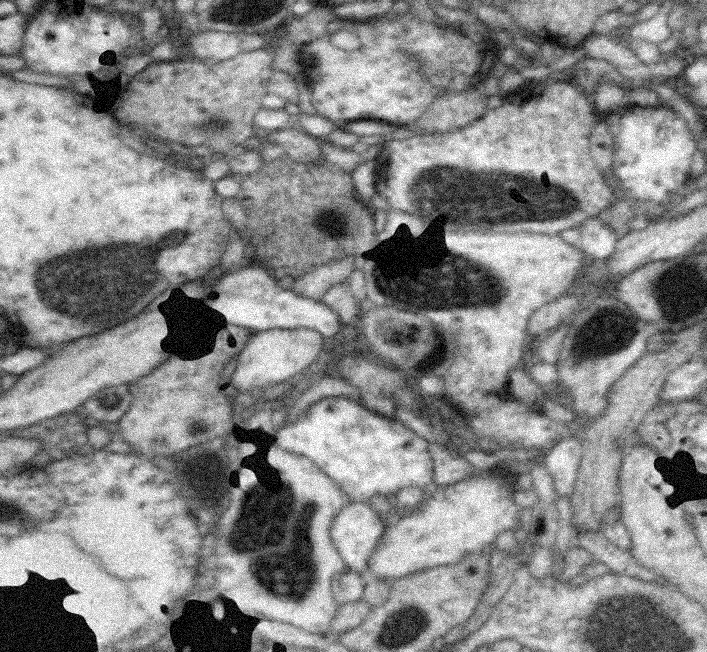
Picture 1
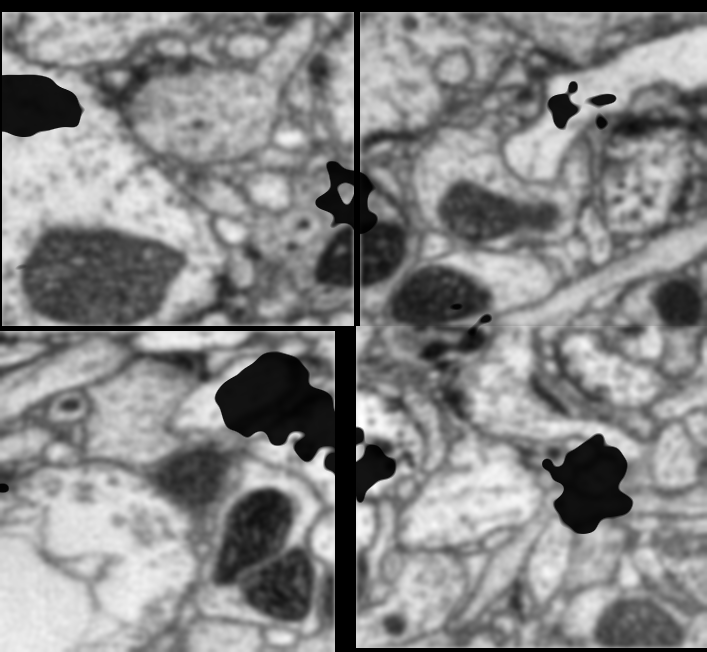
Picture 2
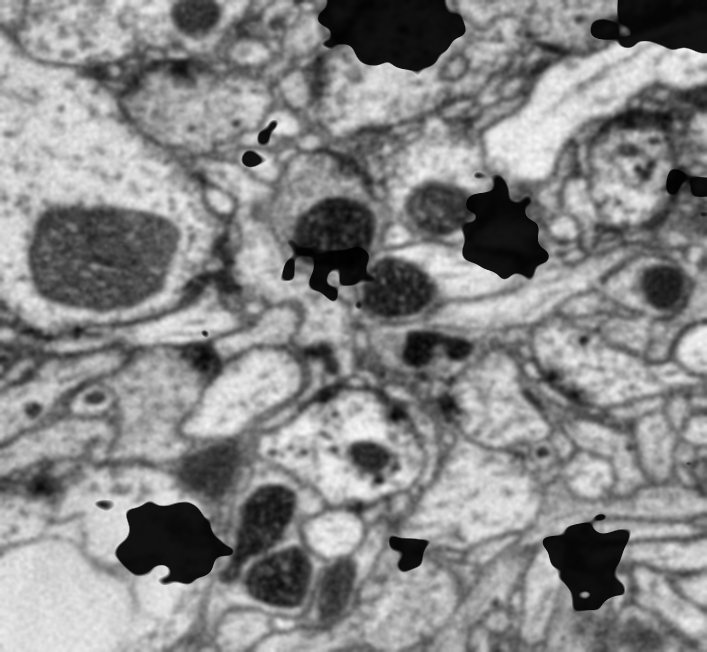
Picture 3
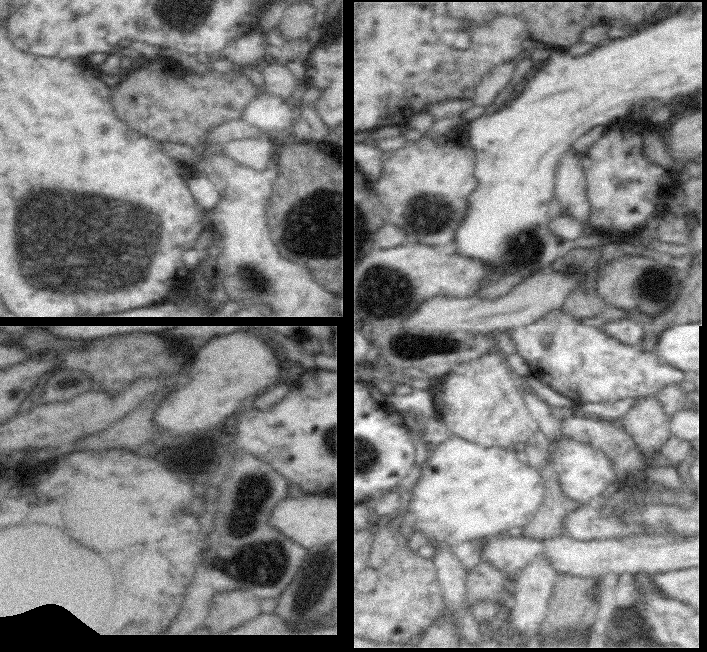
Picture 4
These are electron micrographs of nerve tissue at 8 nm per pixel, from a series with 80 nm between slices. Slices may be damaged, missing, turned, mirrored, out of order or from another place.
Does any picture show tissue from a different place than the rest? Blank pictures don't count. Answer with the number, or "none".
none

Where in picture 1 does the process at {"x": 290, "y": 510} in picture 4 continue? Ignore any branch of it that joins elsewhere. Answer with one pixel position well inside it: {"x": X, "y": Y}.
{"x": 354, "y": 534}

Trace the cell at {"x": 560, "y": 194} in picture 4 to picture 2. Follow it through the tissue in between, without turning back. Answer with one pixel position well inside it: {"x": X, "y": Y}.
{"x": 591, "y": 226}

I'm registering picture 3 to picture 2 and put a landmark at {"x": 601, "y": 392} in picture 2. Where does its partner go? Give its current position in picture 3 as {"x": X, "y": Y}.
{"x": 583, "y": 390}

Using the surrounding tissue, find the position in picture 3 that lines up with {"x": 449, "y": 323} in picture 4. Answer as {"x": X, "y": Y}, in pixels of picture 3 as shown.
{"x": 454, "y": 322}

